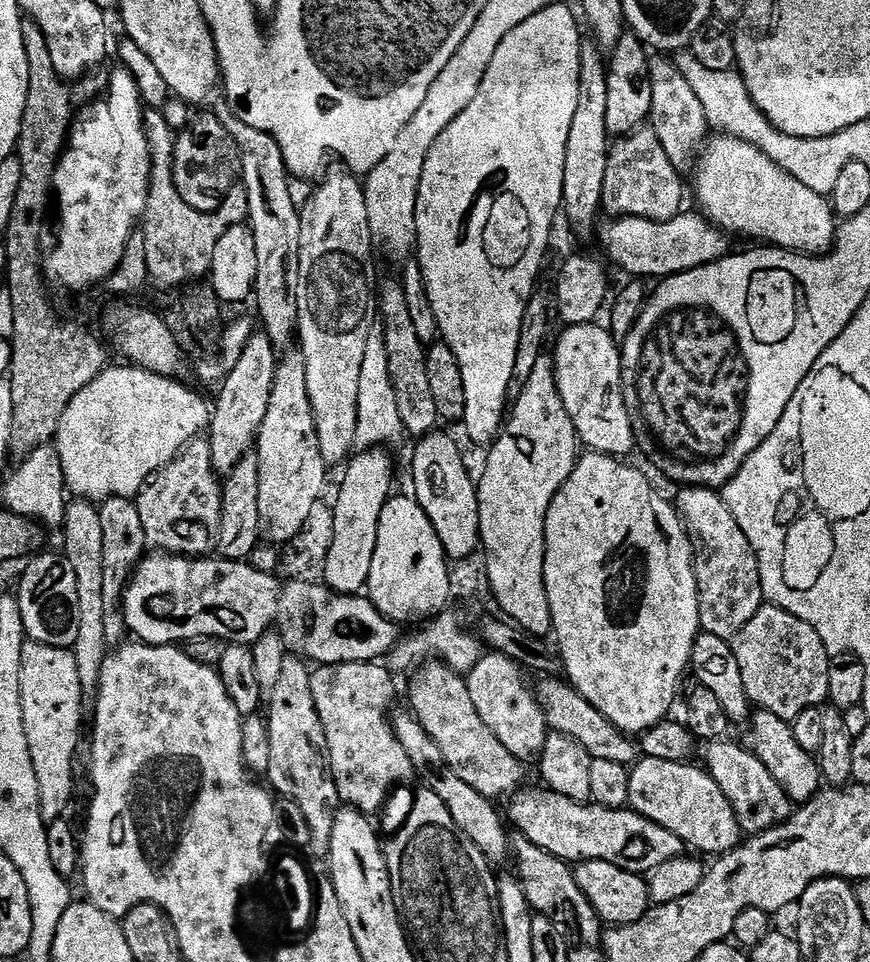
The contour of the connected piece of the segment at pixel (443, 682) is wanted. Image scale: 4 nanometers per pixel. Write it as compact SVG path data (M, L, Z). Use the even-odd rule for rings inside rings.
M438 660L421 664L411 673L410 679L410 711L418 718L422 730L434 738L434 746L442 750L444 763L456 771L462 782L478 790L478 794L489 798L511 797L525 783L525 765L514 754L510 754L510 750L506 750L506 746L494 738L494 730L482 722L482 717L478 710L474 710L474 702L470 699L467 679Z

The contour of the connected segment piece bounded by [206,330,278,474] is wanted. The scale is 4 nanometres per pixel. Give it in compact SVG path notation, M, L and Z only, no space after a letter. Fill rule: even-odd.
M262 330L253 331L252 335L247 337L247 340L243 343L245 346L242 346L239 349L241 357L237 363L235 363L234 369L230 370L229 374L222 383L219 385L220 397L217 398L216 404L214 400L214 407L210 412L210 423L206 429L207 442L210 446L210 454L212 455L212 468L218 474L227 474L234 470L238 466L238 462L242 462L242 458L246 455L249 455L256 447L256 436L260 433L260 427L262 422L266 418L266 410L270 406L270 394L272 393L272 387L274 386L274 378L276 377L276 365L278 363L278 349L275 344L270 342L270 338Z

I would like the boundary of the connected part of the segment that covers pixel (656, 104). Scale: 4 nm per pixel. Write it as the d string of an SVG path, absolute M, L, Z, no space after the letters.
M656 58L649 63L648 77L650 78L650 102L652 115L650 127L666 151L666 156L674 168L681 174L689 173L697 163L710 136L706 110L702 110L702 102L698 102L698 94L690 90L690 82L682 78L679 67L667 64L667 59Z

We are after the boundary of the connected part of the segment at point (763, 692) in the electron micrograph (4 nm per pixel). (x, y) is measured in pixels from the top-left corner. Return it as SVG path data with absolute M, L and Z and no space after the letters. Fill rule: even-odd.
M765 603L730 643L742 670L742 686L757 709L793 722L807 708L820 708L828 700L831 659L814 626L802 618Z

